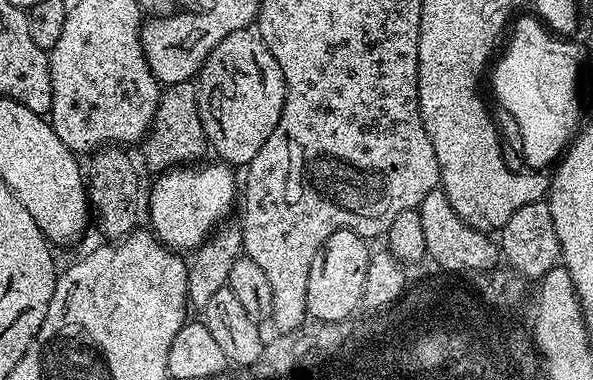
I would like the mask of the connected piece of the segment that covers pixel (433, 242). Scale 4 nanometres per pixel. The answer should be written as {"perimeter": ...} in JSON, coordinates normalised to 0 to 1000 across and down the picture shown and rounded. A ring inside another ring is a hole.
{"perimeter":[[[742,492],[727,500],[720,521],[713,521],[707,550],[713,584],[713,637],[722,682],[732,684],[744,705],[757,716],[815,716],[836,708],[841,689],[841,642],[823,611],[809,611],[804,600],[788,595],[767,553],[761,553],[761,532],[754,532],[754,511]]]}

